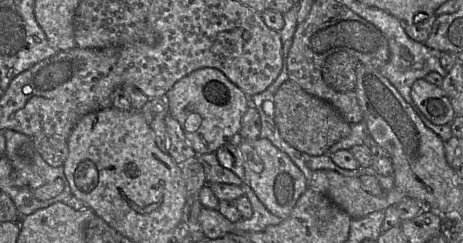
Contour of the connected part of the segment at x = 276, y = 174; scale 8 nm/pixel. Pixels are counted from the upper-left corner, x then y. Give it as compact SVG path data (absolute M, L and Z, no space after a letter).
M237 140L237 149L245 172L245 181L260 202L273 215L284 220L292 211L301 194L308 187L307 180L289 157L269 140Z

